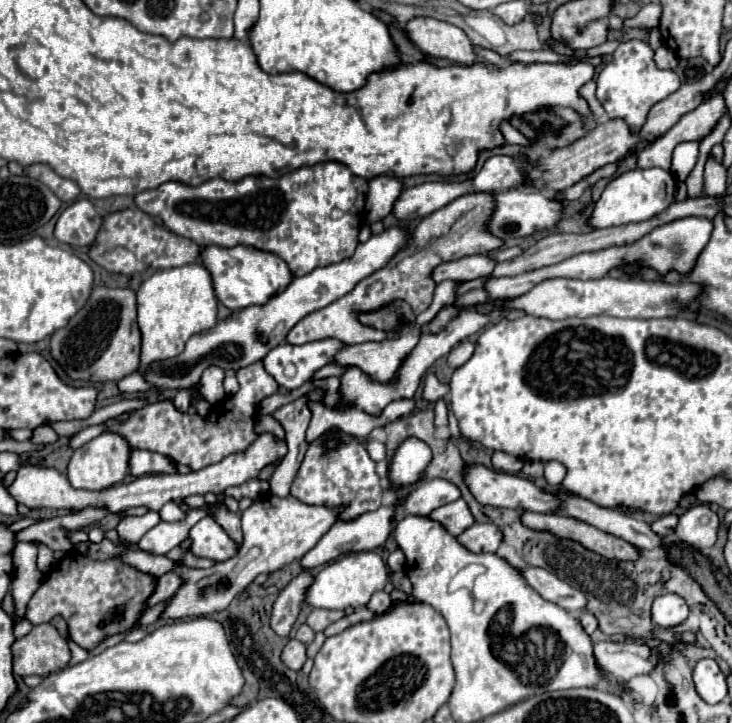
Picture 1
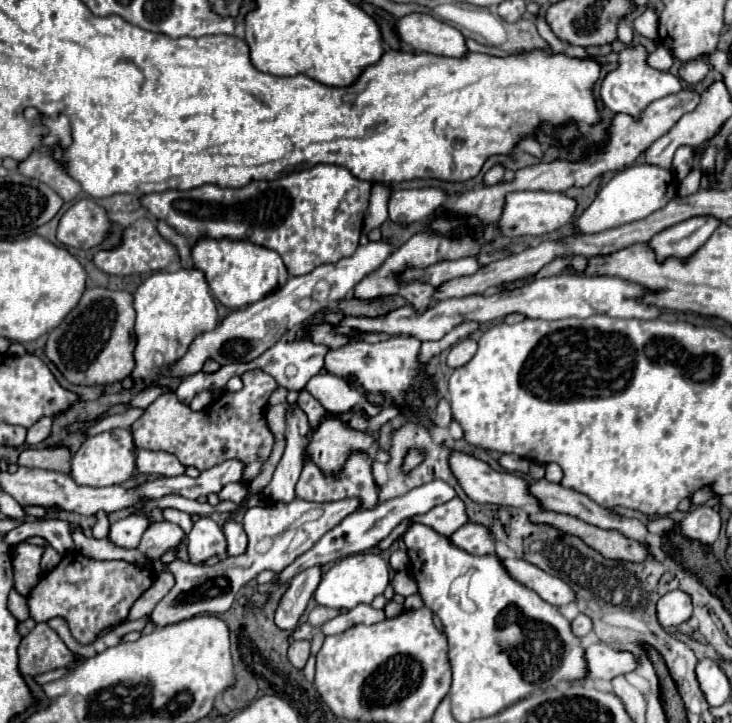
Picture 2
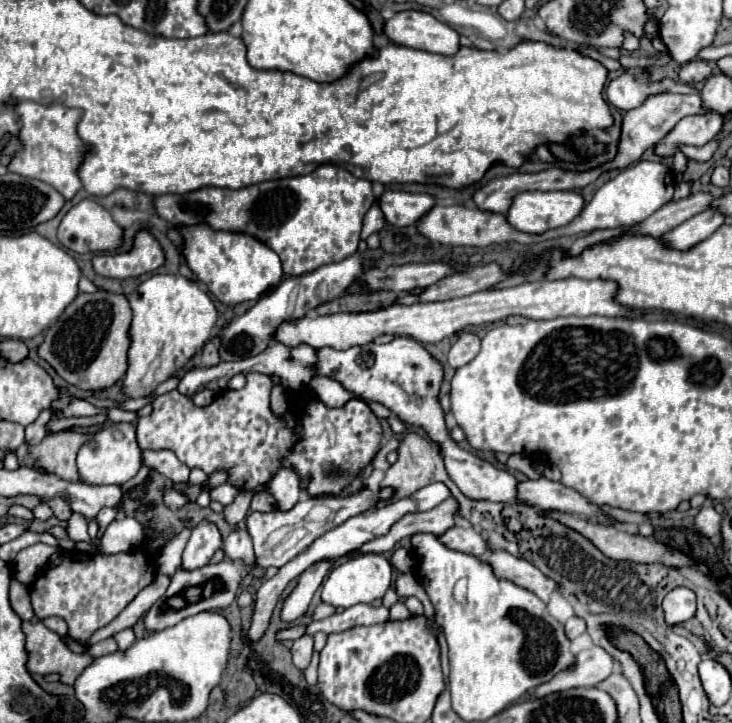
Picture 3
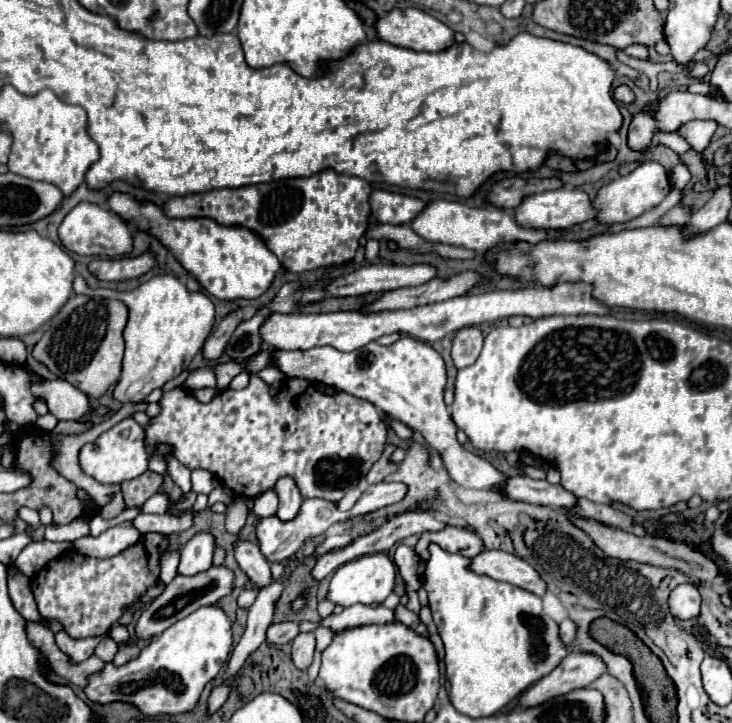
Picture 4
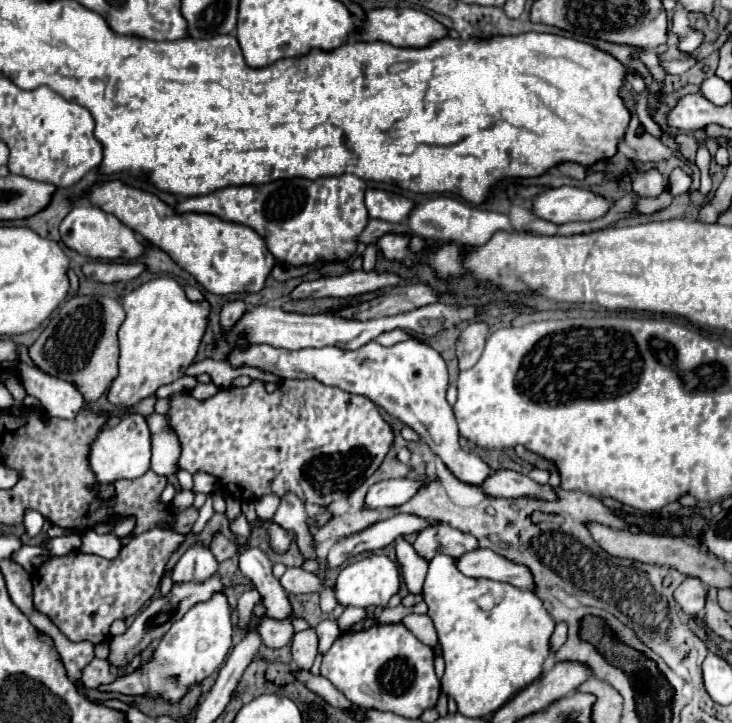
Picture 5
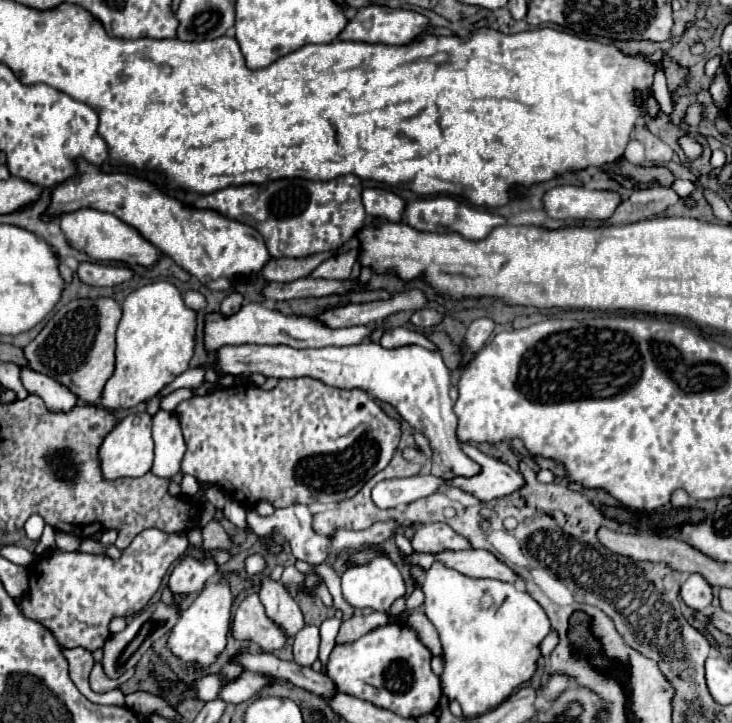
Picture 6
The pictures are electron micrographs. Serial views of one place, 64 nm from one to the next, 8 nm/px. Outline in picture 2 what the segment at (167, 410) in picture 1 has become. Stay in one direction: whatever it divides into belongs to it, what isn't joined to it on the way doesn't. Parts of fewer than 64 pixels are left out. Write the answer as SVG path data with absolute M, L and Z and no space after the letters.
M258 370L242 374L242 380L244 388L240 392L224 392L208 410L200 412L180 402L174 392L162 394L130 426L136 448L172 452L182 464L198 470L208 470L234 458L244 464L242 484L250 484L274 448L274 434L268 428L262 408L268 404L268 396L277 388L277 383L272 376Z

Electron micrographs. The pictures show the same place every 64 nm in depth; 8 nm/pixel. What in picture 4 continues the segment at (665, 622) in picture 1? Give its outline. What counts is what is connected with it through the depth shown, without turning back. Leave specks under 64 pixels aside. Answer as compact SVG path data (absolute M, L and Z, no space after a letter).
M680 584L672 590L670 594L670 612L680 618L680 620L690 620L696 618L700 614L700 604L702 604L702 596L696 584Z

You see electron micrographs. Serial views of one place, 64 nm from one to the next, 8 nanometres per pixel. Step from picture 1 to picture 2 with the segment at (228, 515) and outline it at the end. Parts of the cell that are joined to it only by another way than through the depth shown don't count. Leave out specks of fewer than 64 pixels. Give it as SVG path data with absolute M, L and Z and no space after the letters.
M236 522L226 524L224 526L224 534L226 534L226 542L228 542L226 556L240 556L240 554L246 552L248 536L246 536L242 524L236 524Z

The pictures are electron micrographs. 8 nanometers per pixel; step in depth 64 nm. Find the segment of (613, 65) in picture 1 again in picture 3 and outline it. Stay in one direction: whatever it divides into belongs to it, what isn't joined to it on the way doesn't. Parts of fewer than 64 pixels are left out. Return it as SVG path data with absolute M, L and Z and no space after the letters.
M624 70L620 78L612 80L606 86L606 100L620 108L620 110L632 110L638 104L642 104L648 96L660 94L660 92L680 92L680 94L692 94L700 92L690 84L678 84L670 78L660 82L650 82L648 74L634 74L630 70Z

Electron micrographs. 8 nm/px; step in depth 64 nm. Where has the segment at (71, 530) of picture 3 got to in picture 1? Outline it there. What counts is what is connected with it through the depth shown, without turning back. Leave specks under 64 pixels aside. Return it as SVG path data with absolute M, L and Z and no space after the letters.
M264 496L254 500L254 504L242 512L242 532L244 532L244 544L236 556L230 560L218 562L208 570L202 568L190 568L184 564L178 564L166 556L154 556L142 550L130 550L126 546L120 546L108 538L104 538L100 544L94 544L90 540L76 544L76 550L88 558L94 560L108 560L108 558L120 558L126 564L138 568L140 572L148 572L152 576L162 576L162 572L174 572L182 578L182 586L176 590L176 594L168 600L164 612L160 618L196 618L196 616L210 616L216 612L222 612L230 606L230 602L262 572L272 574L284 566L288 566L294 560L300 560L308 550L316 546L316 542L332 528L332 524L340 518L344 512L344 506L326 508L326 506L310 506L302 504L294 496L278 498L278 496Z

